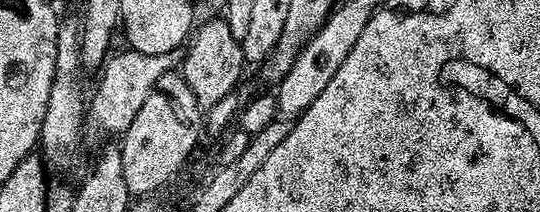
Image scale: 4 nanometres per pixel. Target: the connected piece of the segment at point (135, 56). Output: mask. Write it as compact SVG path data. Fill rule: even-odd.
M124 49L116 50L108 58L101 68L103 76L99 79L99 88L95 91L95 96L89 99L89 119L95 122L95 127L99 131L104 131L107 135L122 136L124 131L129 130L141 105L151 96L155 90L157 81L164 75L174 72L180 66L181 55L179 51L169 53L141 53Z

